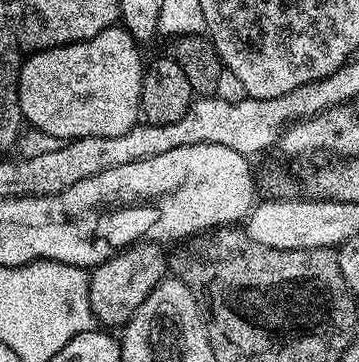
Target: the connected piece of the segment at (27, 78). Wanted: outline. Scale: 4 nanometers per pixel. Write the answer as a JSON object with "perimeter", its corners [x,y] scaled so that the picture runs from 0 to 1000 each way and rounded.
{"perimeter":[[[340,72],[290,80],[267,102],[245,113],[203,116],[189,127],[162,127],[150,135],[97,141],[58,174],[53,204],[53,287],[58,323],[134,376],[167,381],[156,387],[198,390],[203,381],[248,381],[251,376],[340,376],[362,354],[379,348],[393,329],[393,232],[401,218],[401,163],[390,155],[384,119]]]}

